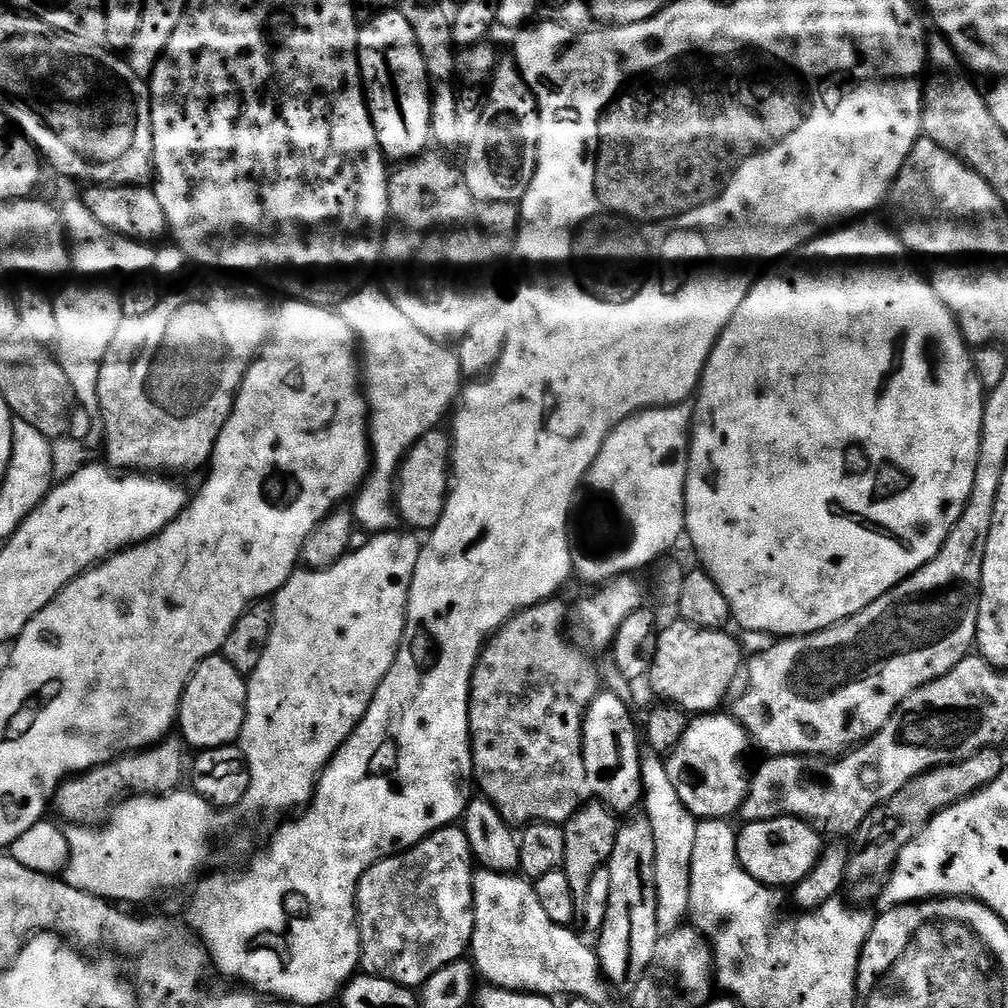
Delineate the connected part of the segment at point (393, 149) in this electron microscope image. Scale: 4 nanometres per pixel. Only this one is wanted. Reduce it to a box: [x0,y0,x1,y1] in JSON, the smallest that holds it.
[360,10,432,162]

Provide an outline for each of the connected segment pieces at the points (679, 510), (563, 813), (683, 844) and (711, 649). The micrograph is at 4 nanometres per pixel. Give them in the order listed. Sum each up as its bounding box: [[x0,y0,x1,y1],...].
[[570,403,694,586],[468,598,602,826],[641,750,697,933],[646,618,746,714]]

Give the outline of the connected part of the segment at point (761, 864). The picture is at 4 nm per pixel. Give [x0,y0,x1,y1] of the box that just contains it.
[736,816,821,886]

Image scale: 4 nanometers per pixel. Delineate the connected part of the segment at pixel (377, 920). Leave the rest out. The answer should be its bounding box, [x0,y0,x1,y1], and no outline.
[356,826,474,989]

